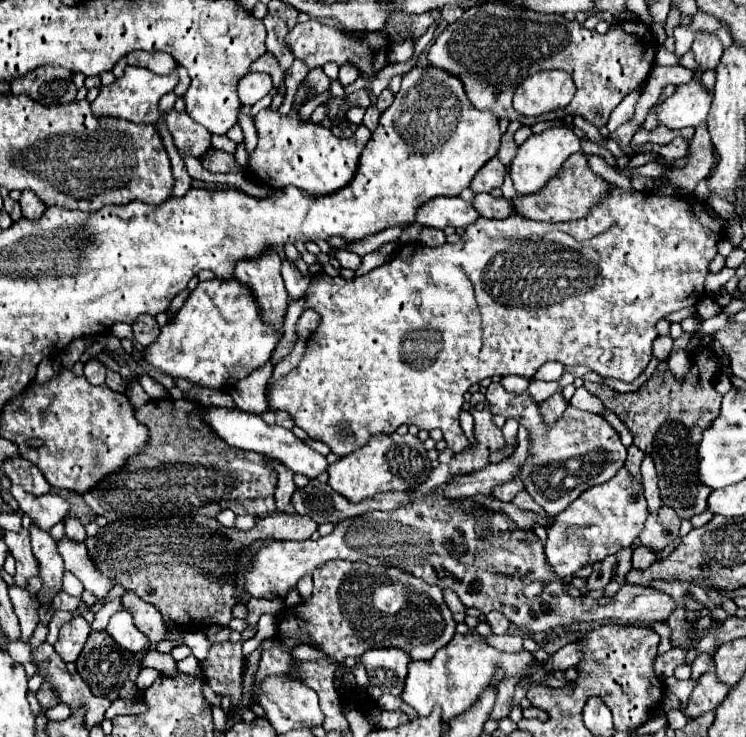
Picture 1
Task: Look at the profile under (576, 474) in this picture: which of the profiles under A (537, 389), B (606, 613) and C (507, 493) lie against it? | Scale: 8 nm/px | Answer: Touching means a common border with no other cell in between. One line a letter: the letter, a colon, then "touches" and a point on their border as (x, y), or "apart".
A: touches (533, 398)
B: touches (489, 405)
C: touches (522, 481)

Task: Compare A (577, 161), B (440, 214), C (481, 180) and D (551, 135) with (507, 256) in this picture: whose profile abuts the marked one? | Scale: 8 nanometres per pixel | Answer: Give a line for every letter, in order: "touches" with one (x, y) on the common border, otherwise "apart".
A: touches (564, 221)
B: touches (472, 222)
C: apart
D: apart

